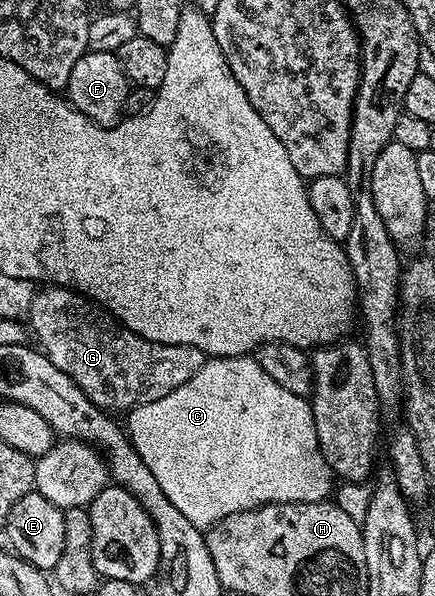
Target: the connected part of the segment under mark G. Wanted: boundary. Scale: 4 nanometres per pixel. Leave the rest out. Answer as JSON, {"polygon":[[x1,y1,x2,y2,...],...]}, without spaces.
{"polygon":[[48,285,47,287,40,287,36,289,36,294,34,295,34,299,32,300,32,306,30,307,30,311,28,312,26,318,27,324,30,326,32,324,32,329,36,332,36,337,40,342,38,342,39,348,42,350,45,355,50,359,50,363,54,363,54,367,58,367,58,371,66,371,66,375,70,375,70,379,74,379,74,383,78,383,78,387,82,387,82,391,86,391,86,395,88,398,96,404,96,406,105,411,116,411,112,409,124,409,123,411,131,411,136,408,136,406,141,405,142,403,154,403,154,399,162,399,162,395,170,395,170,391,174,391,174,387,182,387,182,383,186,383,186,379,190,379,194,376,194,374,198,371,198,367,202,367,206,360,206,355,202,351,198,351,198,347,190,347,189,345,171,345,170,343,154,343,150,339,142,339,142,335,138,335,134,331,130,331,124,325,121,325,119,321,116,320,112,314,105,311,105,309,100,308,99,305,96,304,95,301,86,298,81,295,81,293,74,292,73,289,64,289,60,285]]}

